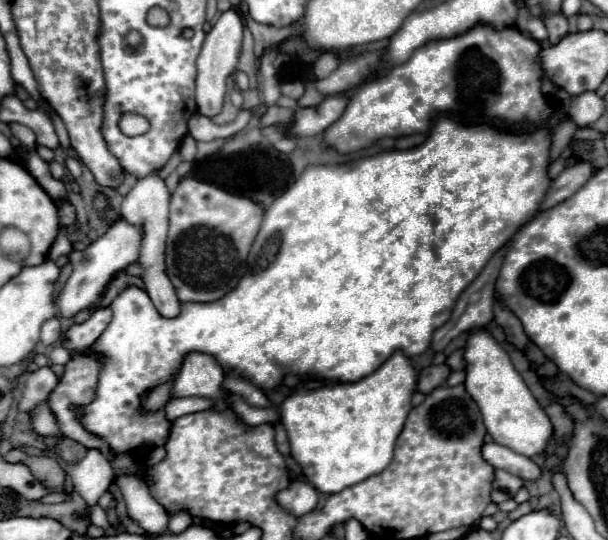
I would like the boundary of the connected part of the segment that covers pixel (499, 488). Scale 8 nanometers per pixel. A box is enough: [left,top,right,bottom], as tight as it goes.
[491,469,523,503]

